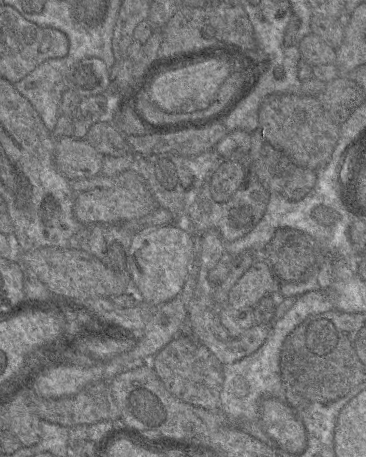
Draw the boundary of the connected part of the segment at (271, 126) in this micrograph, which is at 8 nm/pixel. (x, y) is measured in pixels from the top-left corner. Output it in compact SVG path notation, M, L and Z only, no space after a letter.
M276 93L267 96L259 110L259 130L263 137L295 164L317 171L331 159L339 139L340 125L334 123L316 96Z

